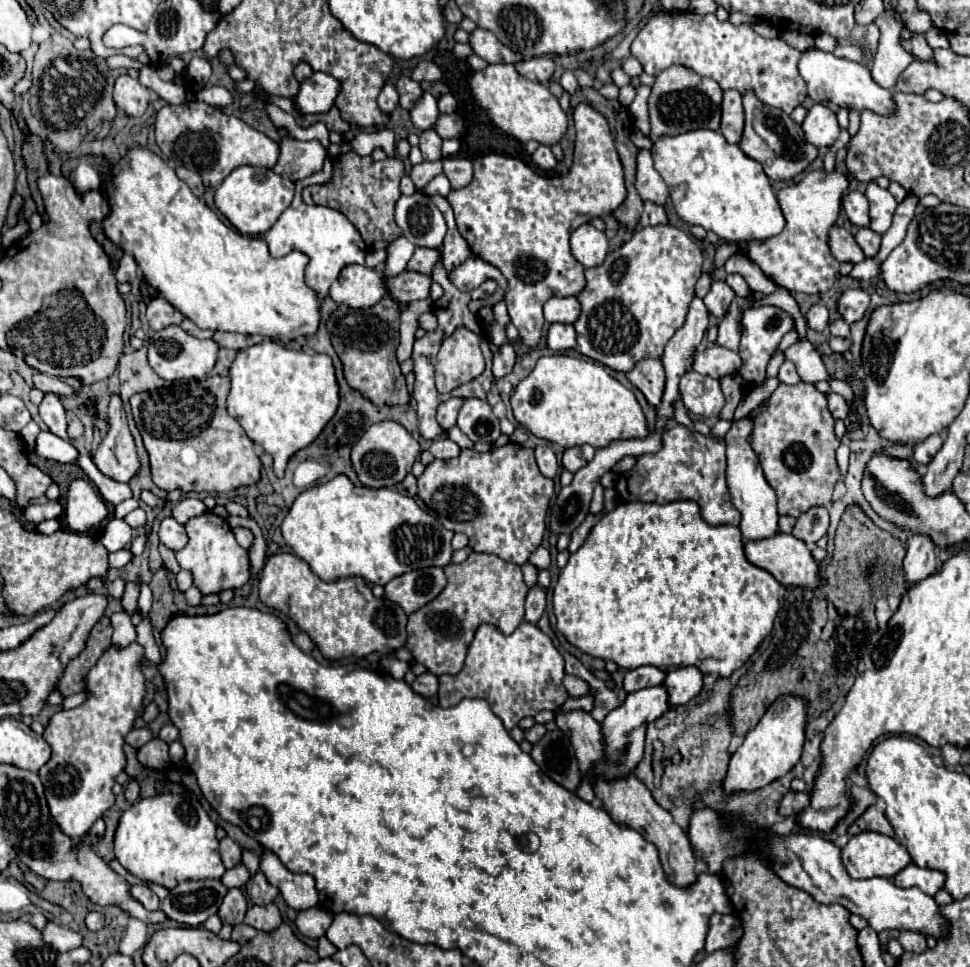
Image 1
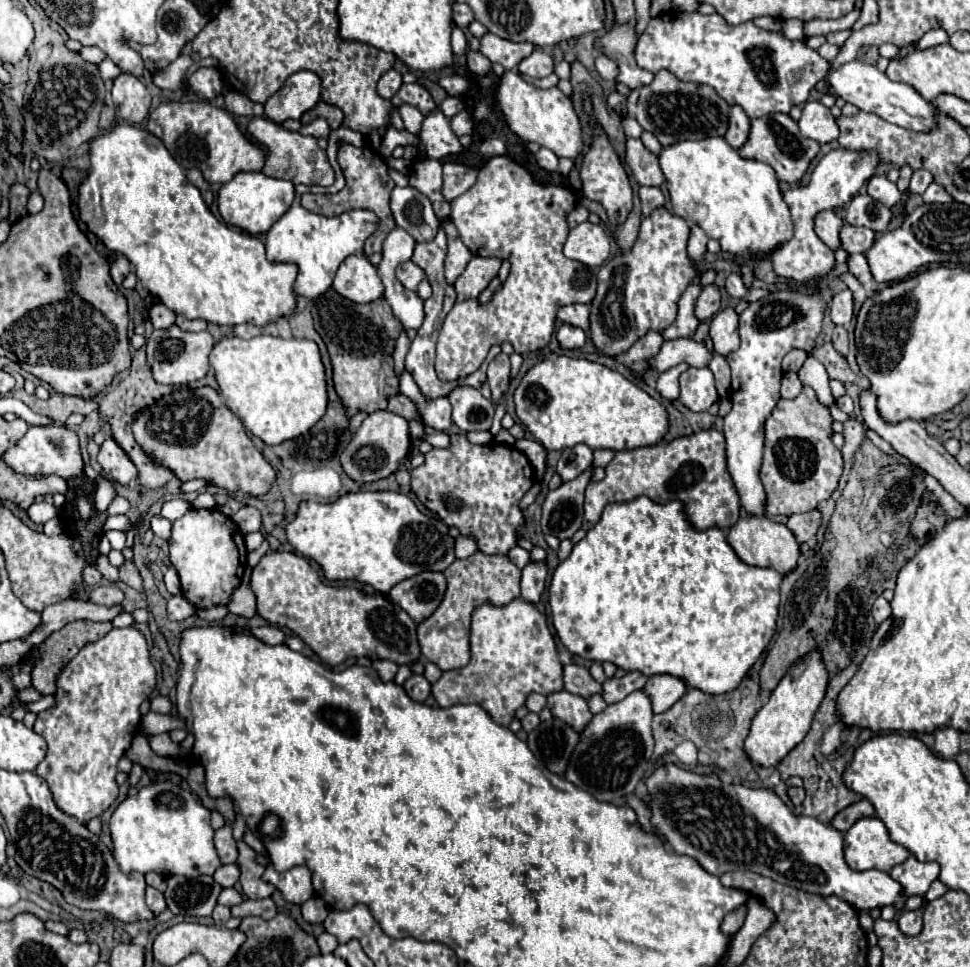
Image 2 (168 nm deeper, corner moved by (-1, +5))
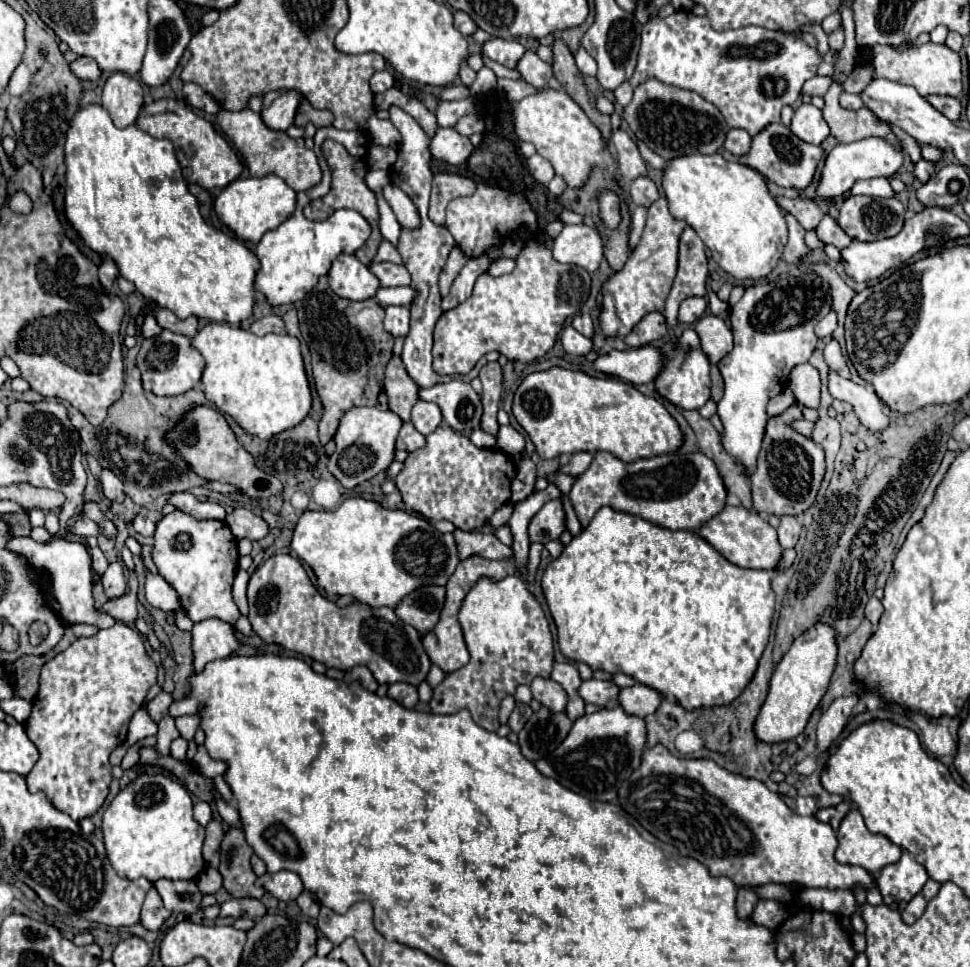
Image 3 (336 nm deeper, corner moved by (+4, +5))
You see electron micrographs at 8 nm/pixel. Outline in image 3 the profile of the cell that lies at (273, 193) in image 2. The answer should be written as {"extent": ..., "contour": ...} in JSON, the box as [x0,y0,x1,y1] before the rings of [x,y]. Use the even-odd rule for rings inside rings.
{"extent":[214,175,297,243],"contour":[[[275,175],[267,177],[245,177],[231,181],[214,201],[214,209],[217,217],[243,241],[257,243],[265,231],[271,231],[279,227],[293,211],[295,211],[295,199],[297,193]]]}

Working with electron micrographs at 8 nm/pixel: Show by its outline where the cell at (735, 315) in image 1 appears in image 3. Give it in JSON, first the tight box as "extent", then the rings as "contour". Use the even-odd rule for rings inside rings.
{"extent":[695,315,733,363],"contour":[[[705,315],[695,323],[695,331],[701,339],[701,347],[711,363],[719,363],[733,349],[731,329],[721,317]]]}

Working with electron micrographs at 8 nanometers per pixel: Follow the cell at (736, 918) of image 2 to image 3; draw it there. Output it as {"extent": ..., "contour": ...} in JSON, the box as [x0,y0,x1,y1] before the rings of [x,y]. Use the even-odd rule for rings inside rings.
{"extent":[737,889,759,919],"contour":[[[739,889],[739,893],[737,893],[737,915],[739,915],[739,919],[747,919],[757,901],[759,899],[757,899],[757,895],[753,891]]]}

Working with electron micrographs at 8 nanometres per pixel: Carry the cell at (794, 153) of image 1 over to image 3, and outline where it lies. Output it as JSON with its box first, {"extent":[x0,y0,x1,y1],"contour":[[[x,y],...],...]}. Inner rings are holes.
{"extent":[721,123,823,189],"contour":[[[771,123],[767,127],[763,127],[751,141],[751,149],[749,153],[735,157],[730,152],[723,150],[721,152],[724,159],[729,159],[731,162],[743,163],[749,165],[753,169],[757,169],[761,175],[765,175],[769,181],[781,185],[781,187],[793,187],[793,189],[805,189],[811,179],[813,173],[817,169],[817,163],[823,155],[821,147],[811,145],[801,141],[797,135],[793,135],[793,131],[789,127],[785,127],[783,123]]]}

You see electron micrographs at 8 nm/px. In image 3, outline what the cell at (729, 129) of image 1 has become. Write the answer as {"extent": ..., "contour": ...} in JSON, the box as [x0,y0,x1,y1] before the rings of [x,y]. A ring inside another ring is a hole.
{"extent":[723,129,751,155],"contour":[[[729,129],[723,147],[733,155],[743,155],[751,147],[751,135],[745,129]]]}

